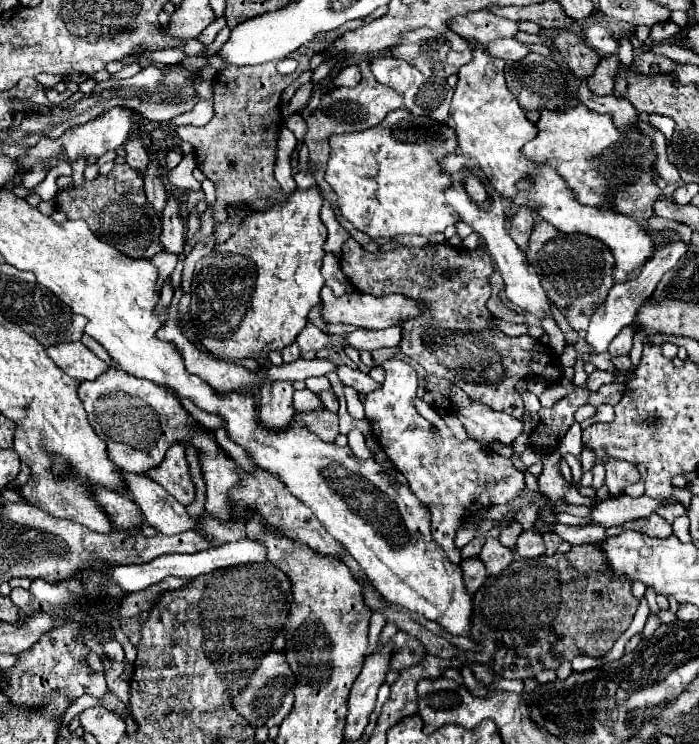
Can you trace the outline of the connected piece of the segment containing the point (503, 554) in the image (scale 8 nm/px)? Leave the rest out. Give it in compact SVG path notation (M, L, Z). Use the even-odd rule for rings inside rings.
M486 538L478 558L486 566L488 574L500 574L504 568L508 568L508 564L512 562L514 554L512 554L510 548L502 546L496 538Z

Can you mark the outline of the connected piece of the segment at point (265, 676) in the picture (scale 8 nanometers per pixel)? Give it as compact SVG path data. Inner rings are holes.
M270 650L264 654L258 670L250 678L246 690L236 696L234 708L242 714L254 728L258 726L280 726L280 722L288 716L294 704L294 674L286 662L284 650Z

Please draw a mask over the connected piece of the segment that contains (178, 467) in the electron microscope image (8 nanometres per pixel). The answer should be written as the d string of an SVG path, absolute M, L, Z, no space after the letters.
M172 444L160 466L154 466L146 474L158 482L168 494L172 494L180 504L190 504L194 500L194 484L188 476L188 464L182 444Z

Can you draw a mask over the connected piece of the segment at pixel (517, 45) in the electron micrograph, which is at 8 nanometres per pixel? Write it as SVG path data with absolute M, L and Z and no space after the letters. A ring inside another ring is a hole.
M500 38L498 42L486 44L486 50L502 60L522 60L526 54L530 54L530 44L524 44L516 38Z

